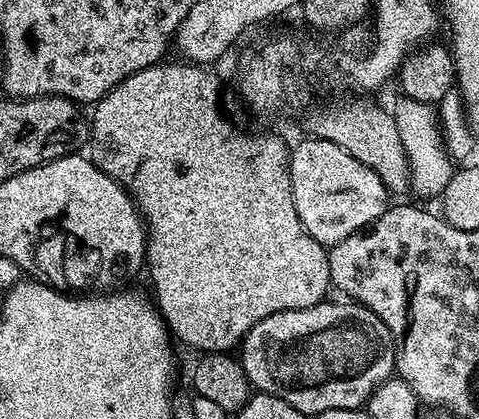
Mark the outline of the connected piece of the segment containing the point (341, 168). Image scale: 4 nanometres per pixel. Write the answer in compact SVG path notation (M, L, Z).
M305 140L295 144L290 155L296 215L300 215L300 223L304 223L312 239L332 247L369 227L387 209L388 191L380 175L364 167L360 159L352 159L344 147L336 147L331 141Z

